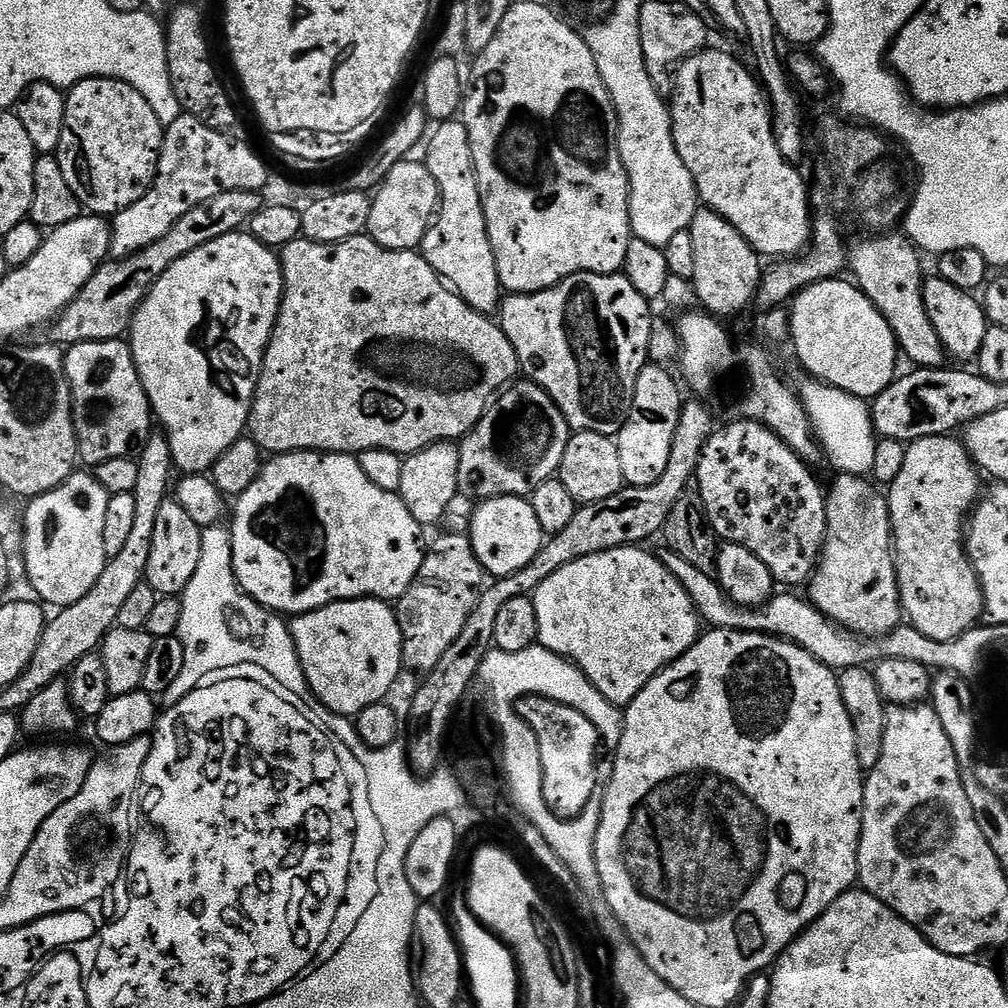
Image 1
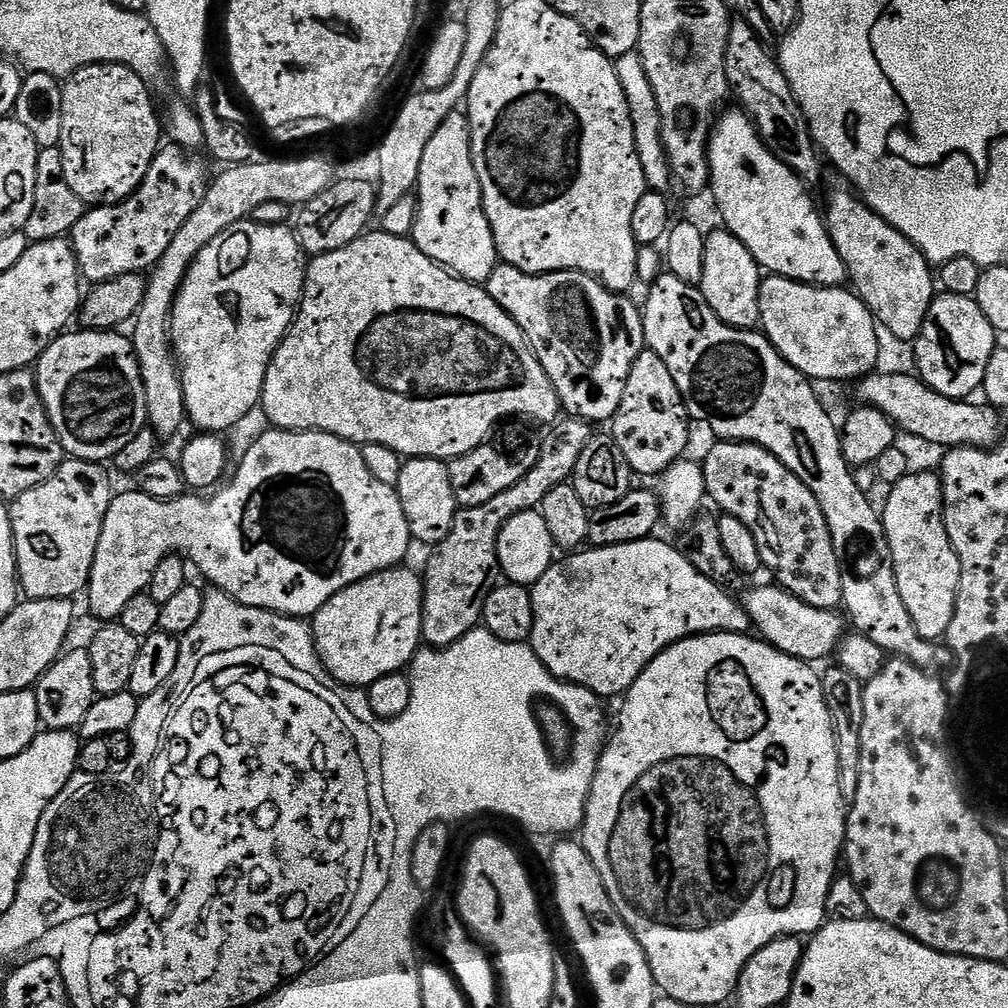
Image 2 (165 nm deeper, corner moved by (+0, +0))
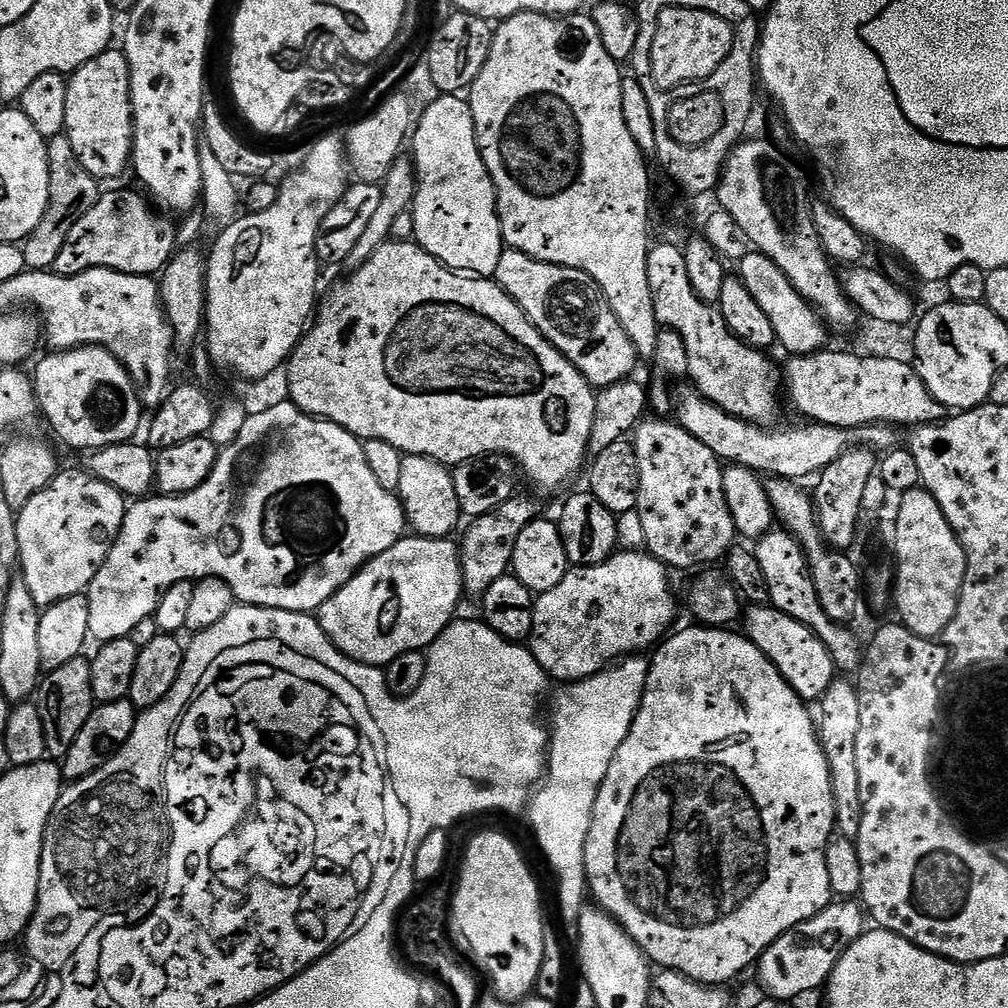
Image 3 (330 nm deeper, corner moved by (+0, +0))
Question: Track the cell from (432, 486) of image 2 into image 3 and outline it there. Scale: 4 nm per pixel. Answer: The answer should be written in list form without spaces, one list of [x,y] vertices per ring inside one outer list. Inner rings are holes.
[[[405,455],[398,481],[398,499],[404,507],[407,527],[415,535],[448,538],[456,527],[461,527],[458,493],[454,491],[454,478],[447,464],[440,464],[428,456]]]

